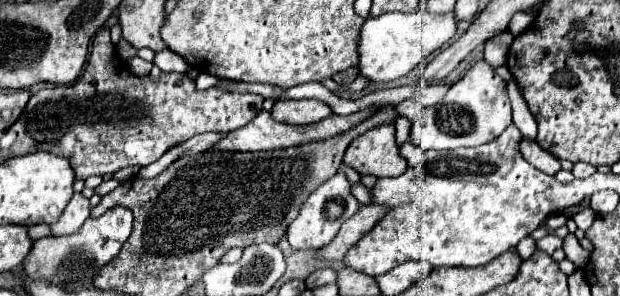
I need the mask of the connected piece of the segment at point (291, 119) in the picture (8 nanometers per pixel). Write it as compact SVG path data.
M276 100L270 114L286 124L314 124L330 116L332 110L320 100Z

